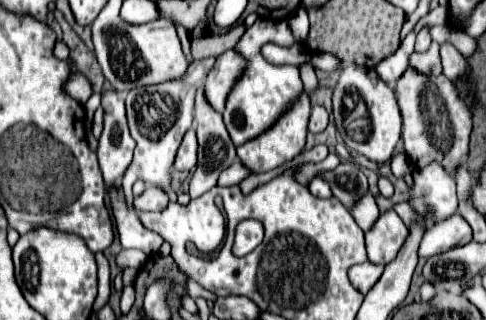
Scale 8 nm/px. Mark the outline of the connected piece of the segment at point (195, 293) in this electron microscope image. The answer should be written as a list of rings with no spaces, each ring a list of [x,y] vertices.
[[[188,280],[188,282],[186,282],[186,294],[188,294],[192,300],[196,300],[196,298],[214,300],[214,298],[216,298],[216,296],[212,296],[210,292],[206,292],[202,286],[198,286],[194,280]]]

